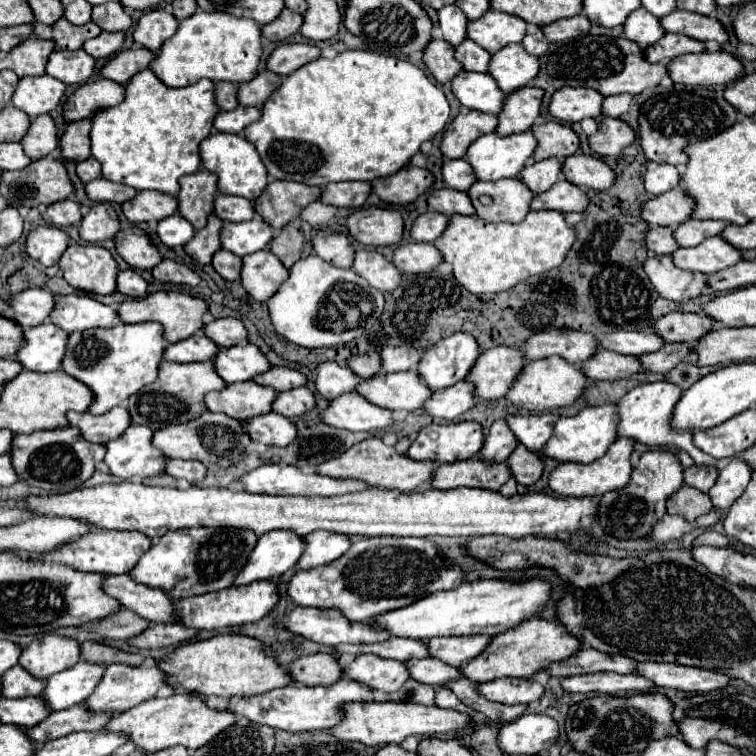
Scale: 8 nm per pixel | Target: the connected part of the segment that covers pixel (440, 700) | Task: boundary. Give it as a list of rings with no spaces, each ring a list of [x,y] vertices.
[[[443,686],[435,690],[435,704],[441,706],[441,708],[451,708],[451,710],[457,710],[457,712],[467,712],[467,714],[473,716],[473,710],[463,706],[463,702],[459,702],[455,692],[449,690],[449,688],[443,688]]]

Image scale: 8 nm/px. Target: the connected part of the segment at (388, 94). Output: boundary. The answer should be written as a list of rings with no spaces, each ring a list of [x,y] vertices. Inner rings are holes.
[[[345,50],[341,54],[337,54],[335,58],[315,58],[311,60],[309,64],[301,66],[299,70],[295,70],[293,74],[289,74],[279,90],[275,90],[263,104],[261,108],[261,118],[253,124],[249,124],[245,130],[243,130],[243,136],[257,148],[267,172],[271,178],[275,180],[295,180],[295,182],[303,182],[303,184],[309,184],[309,186],[325,186],[329,182],[343,182],[343,180],[365,180],[365,182],[371,182],[375,178],[385,178],[385,176],[391,176],[393,172],[401,170],[409,158],[419,150],[421,142],[425,140],[431,140],[437,132],[441,132],[445,126],[447,126],[447,120],[449,120],[449,104],[447,104],[447,98],[445,94],[427,78],[427,74],[423,70],[419,70],[417,66],[405,62],[405,60],[399,60],[395,56],[381,56],[381,54],[375,54],[375,52],[367,52],[367,50]]]

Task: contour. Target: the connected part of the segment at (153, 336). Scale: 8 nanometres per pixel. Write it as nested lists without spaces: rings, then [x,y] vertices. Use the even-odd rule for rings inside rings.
[[[121,322],[111,328],[91,328],[69,334],[61,370],[83,382],[93,392],[93,404],[89,406],[89,412],[105,414],[143,386],[155,382],[163,348],[163,326],[157,322]]]

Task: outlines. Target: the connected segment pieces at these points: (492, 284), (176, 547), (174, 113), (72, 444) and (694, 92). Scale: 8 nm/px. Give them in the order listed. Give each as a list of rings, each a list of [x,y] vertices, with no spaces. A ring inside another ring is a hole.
[[[543,210],[543,212],[529,212],[517,224],[511,224],[511,222],[493,224],[493,222],[483,222],[479,216],[455,214],[449,218],[449,224],[443,230],[443,234],[435,240],[435,246],[443,254],[443,260],[453,266],[453,276],[457,278],[457,282],[461,286],[465,286],[471,294],[489,294],[489,292],[503,292],[529,276],[553,270],[555,266],[559,266],[563,262],[563,258],[573,242],[575,242],[575,230],[571,226],[567,226],[563,214]]]
[[[239,528],[173,530],[159,538],[159,542],[151,546],[147,554],[143,554],[139,564],[131,570],[131,578],[147,586],[161,586],[175,600],[231,588],[237,574],[245,568],[257,540],[259,538],[255,532]]]
[[[145,68],[125,84],[125,100],[119,106],[99,110],[91,118],[91,156],[101,162],[105,180],[175,196],[177,180],[199,170],[199,142],[211,134],[217,112],[213,82],[199,80],[185,88],[169,88]]]
[[[59,426],[53,430],[35,430],[31,434],[17,434],[11,446],[11,464],[17,476],[29,486],[55,492],[59,488],[75,490],[95,472],[95,464],[103,460],[103,444],[91,444],[79,438],[79,430],[71,426]]]
[[[683,88],[675,92],[655,94],[649,98],[641,110],[639,110],[639,140],[641,148],[645,152],[645,158],[659,164],[673,164],[673,166],[685,166],[687,156],[683,154],[683,148],[691,142],[699,142],[705,138],[711,138],[729,126],[735,124],[737,112],[729,102],[725,102],[723,94],[713,88]],[[695,130],[695,140],[693,140]]]

